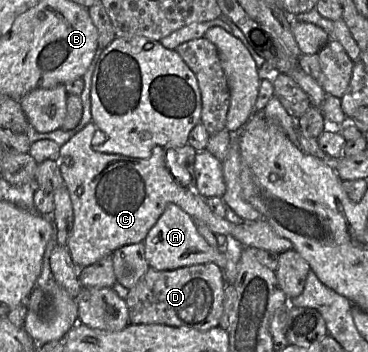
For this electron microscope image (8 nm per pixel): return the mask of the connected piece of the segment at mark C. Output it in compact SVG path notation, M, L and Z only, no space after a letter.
M93 122L86 124L60 146L60 156L56 160L72 202L73 228L67 249L78 268L111 255L122 246L143 242L169 203L178 205L194 220L206 224L213 233L232 235L244 247L277 254L293 249L291 241L279 236L264 219L237 224L214 214L206 198L195 190L181 186L174 179L166 165L163 147L155 146L148 158L101 153L92 145L97 130Z

